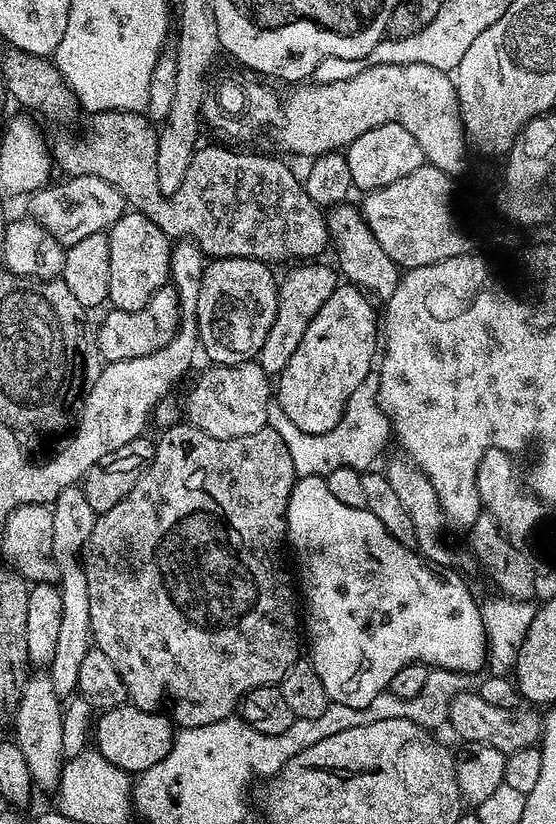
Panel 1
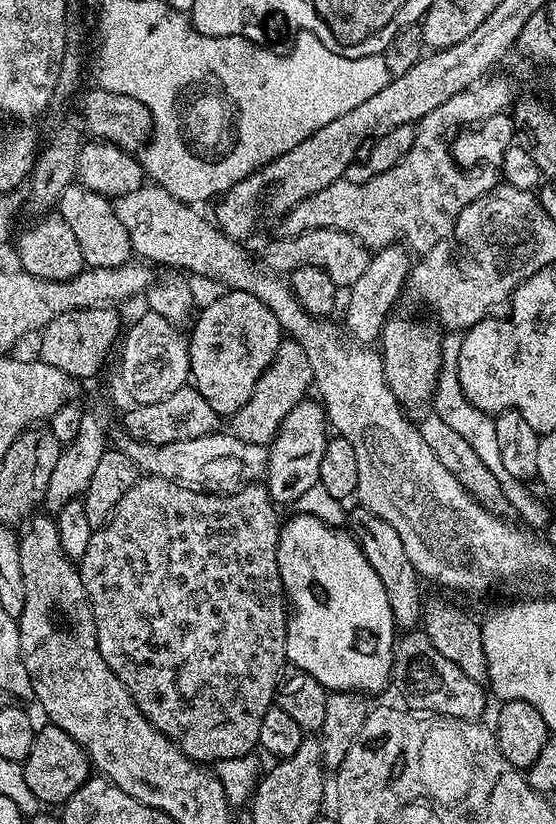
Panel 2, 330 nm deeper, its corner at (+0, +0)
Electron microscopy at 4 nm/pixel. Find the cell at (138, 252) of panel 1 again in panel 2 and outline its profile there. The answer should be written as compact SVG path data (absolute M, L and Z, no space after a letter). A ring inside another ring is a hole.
M73 182L66 190L62 190L59 207L62 209L66 226L70 226L74 238L78 238L78 246L82 250L82 258L87 267L117 268L133 259L130 234L126 234L126 226L122 226L109 197Z

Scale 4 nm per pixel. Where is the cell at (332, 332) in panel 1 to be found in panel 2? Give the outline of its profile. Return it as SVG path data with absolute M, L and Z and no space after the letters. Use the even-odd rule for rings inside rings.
M305 398L298 406L294 406L294 410L290 410L290 414L286 414L278 434L268 448L266 487L276 505L295 505L296 500L302 497L306 490L319 485L322 450L326 450L329 439L328 418L315 399Z

